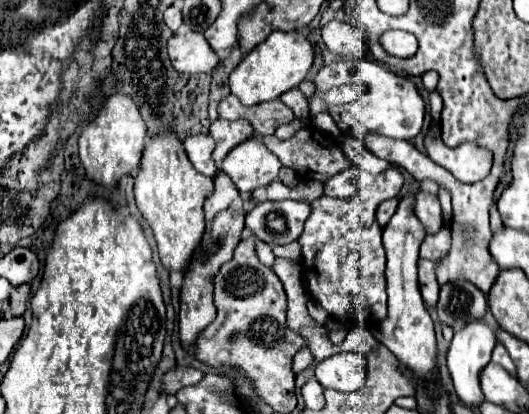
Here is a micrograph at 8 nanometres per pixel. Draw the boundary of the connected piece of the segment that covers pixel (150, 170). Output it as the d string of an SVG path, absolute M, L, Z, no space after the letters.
M155 136L143 150L143 162L135 178L135 202L153 230L161 264L173 272L185 272L201 244L205 216L203 202L213 192L213 180L201 176L187 160L177 136Z

